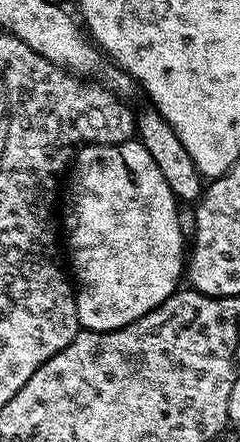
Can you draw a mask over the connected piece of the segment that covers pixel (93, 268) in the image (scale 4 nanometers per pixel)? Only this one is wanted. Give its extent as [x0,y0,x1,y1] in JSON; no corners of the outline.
[61,139,185,331]

